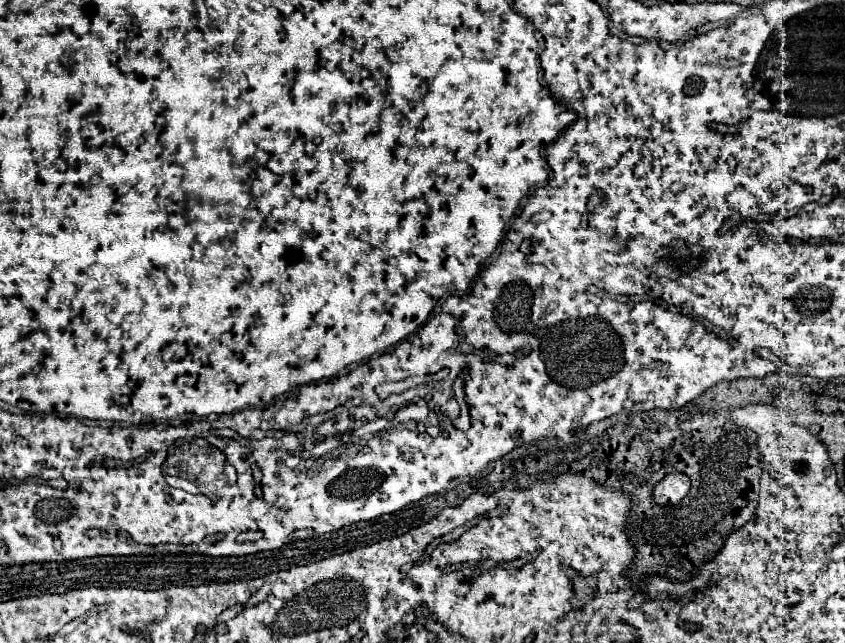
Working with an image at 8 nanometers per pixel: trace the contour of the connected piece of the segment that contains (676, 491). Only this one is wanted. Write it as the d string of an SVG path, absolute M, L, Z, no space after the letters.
M681 472L667 474L653 490L653 498L660 506L678 504L685 498L691 488L691 480Z

